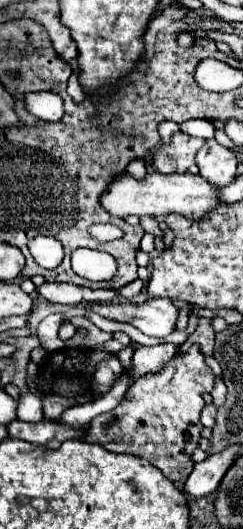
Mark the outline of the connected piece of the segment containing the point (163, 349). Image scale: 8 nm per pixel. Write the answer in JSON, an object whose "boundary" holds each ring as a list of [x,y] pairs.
{"boundary":[[[166,342],[160,346],[140,346],[134,356],[132,356],[132,364],[126,370],[130,384],[134,384],[134,380],[138,380],[138,376],[146,376],[146,372],[158,372],[158,368],[162,368],[162,364],[174,356],[178,350],[176,344]]]}

